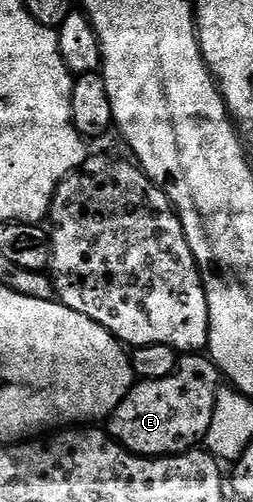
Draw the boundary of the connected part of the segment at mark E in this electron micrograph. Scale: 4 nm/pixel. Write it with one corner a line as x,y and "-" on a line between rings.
186,355
181,358
178,362
177,369
174,370
172,375
168,375
164,379
156,379
155,381
144,381
139,380
137,384
135,384
134,388
131,389
130,393
127,397
122,400
119,405
117,405
114,409
114,412
110,414
108,418
108,432
114,440
118,441
122,446
125,447
129,453
138,453
142,457
168,457
171,455
177,455
179,453
184,453
195,448
194,445
203,440
206,436
206,432
208,431
208,427
212,423
212,411
214,410
214,404
216,403
216,399
218,398
218,390
220,388
220,374
218,371
217,365
214,364
213,361
210,360
209,356
206,355

